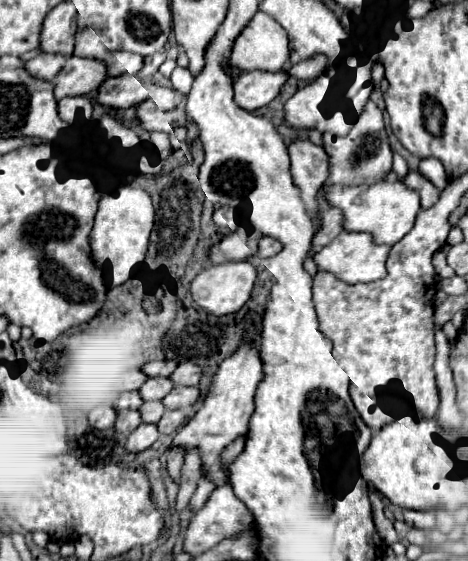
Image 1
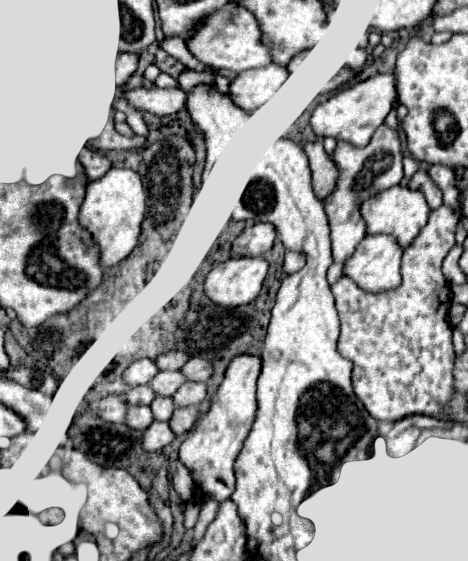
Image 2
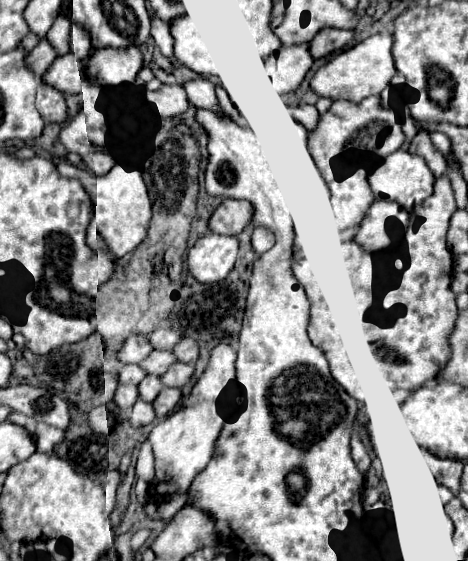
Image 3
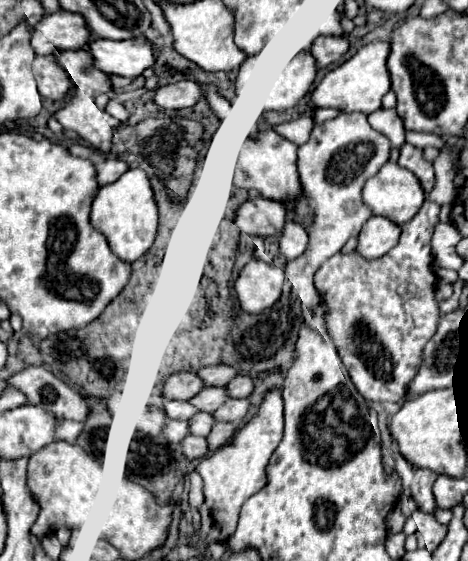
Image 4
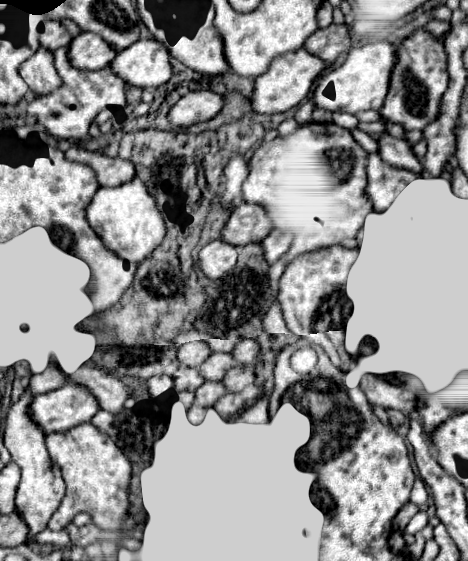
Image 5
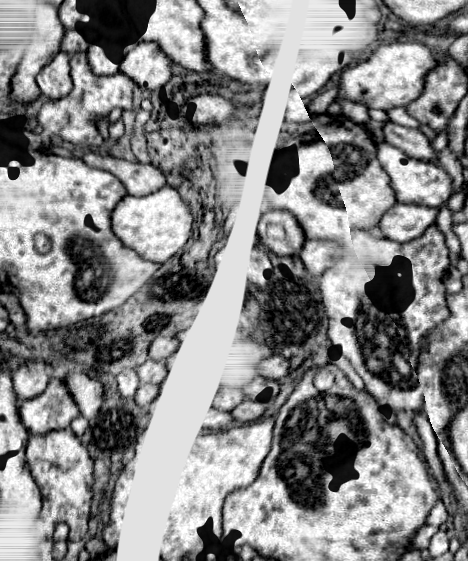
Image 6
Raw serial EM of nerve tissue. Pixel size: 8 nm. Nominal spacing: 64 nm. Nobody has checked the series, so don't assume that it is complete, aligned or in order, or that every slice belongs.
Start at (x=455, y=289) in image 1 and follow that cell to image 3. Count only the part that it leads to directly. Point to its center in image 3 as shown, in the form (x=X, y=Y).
(x=464, y=263)

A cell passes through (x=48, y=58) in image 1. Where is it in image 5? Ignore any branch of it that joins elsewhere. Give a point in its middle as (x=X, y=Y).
(x=53, y=35)

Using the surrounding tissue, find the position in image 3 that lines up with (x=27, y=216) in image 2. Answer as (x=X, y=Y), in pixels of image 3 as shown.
(x=29, y=244)

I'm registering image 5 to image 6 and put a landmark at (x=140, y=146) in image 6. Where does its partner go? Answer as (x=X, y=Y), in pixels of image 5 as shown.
(x=127, y=139)

